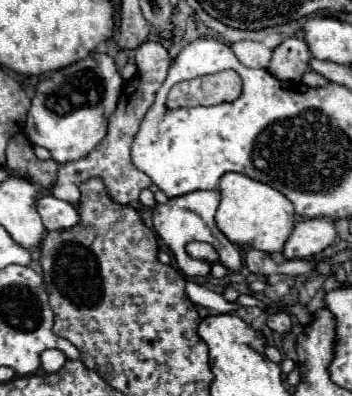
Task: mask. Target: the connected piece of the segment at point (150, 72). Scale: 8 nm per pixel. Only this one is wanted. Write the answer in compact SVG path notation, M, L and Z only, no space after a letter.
M144 42L142 46L136 48L136 66L138 66L138 74L132 78L132 82L124 84L120 102L114 110L114 114L110 116L110 124L108 124L108 134L106 138L84 158L76 160L76 162L68 162L64 166L60 166L58 170L58 182L52 190L52 194L60 200L66 200L70 204L76 204L80 194L78 194L78 184L92 178L92 176L100 176L108 188L108 194L112 200L116 200L118 204L130 204L134 200L138 200L138 194L142 188L150 188L152 180L148 174L144 174L142 170L138 170L132 164L130 158L130 148L132 148L132 138L136 136L136 130L140 128L140 122L144 120L144 114L150 110L152 102L156 100L156 90L162 86L166 72L168 72L168 64L170 64L170 56L168 50L160 44L160 42Z

